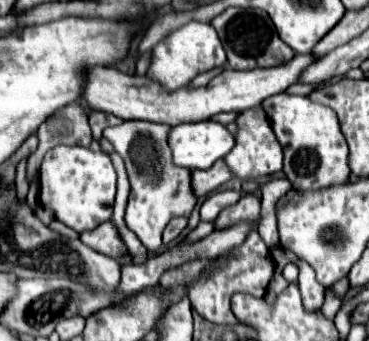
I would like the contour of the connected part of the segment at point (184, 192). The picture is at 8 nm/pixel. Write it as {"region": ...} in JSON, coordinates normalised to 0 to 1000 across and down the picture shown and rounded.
{"region":[[[352,352],[282,381],[282,399],[331,457],[358,545],[341,610],[341,663],[379,698],[401,739],[439,727],[439,674],[455,645],[472,633],[515,633],[531,598],[531,575],[515,563],[515,499],[472,493],[472,481],[461,481],[461,434],[450,422],[455,381],[461,370],[450,364],[390,352]]]}

